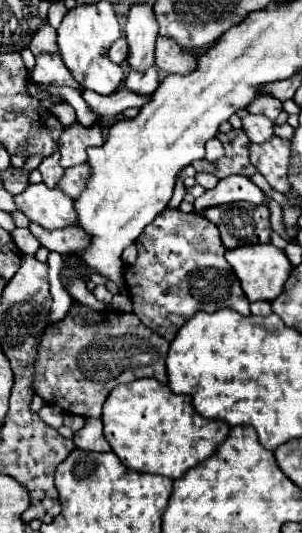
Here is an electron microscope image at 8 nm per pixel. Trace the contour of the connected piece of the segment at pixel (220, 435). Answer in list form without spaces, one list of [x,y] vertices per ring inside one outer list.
[[[137,379],[127,385],[117,385],[103,407],[103,429],[105,437],[113,449],[113,453],[121,459],[121,463],[139,473],[155,473],[169,479],[181,479],[191,467],[211,457],[215,449],[225,441],[229,433],[229,425],[219,419],[205,419],[193,411],[193,403],[189,395],[175,395],[167,385],[157,379]]]

